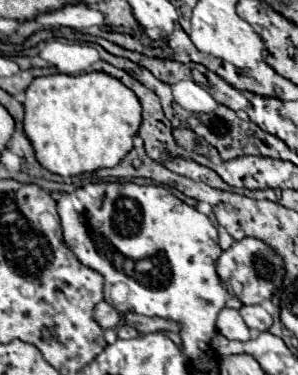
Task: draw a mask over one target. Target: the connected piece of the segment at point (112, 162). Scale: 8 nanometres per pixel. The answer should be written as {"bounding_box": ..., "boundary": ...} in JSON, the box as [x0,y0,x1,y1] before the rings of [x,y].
{"bounding_box":[24,71,142,177],"boundary":[[[102,71],[36,77],[26,89],[24,109],[24,131],[36,151],[36,159],[62,177],[116,167],[132,151],[132,139],[142,123],[138,97]]]}

